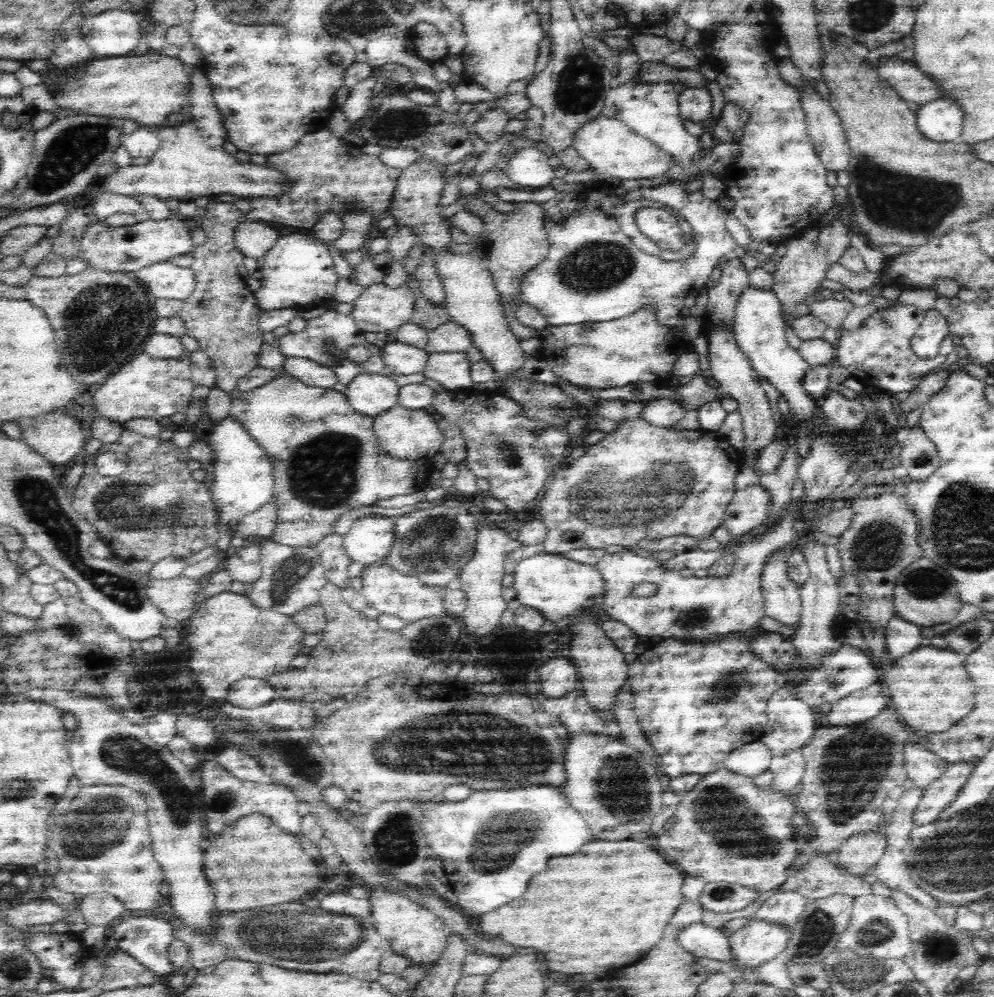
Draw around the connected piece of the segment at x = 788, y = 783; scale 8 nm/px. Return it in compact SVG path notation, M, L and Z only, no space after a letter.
M801 749L790 752L788 756L772 755L769 770L773 776L770 787L780 794L790 794L792 788L798 788L805 771Z

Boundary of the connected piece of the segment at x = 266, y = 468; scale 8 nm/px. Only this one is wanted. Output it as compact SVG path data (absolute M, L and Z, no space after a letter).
M228 415L211 424L206 441L214 455L215 484L210 493L218 509L220 524L231 522L230 526L234 531L239 518L273 500L275 479L272 463L240 421Z

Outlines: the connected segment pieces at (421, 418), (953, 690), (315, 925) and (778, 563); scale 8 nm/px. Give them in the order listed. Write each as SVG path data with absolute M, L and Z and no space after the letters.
M394 406L391 410L373 417L373 430L382 448L400 460L418 460L438 454L444 442L444 435L431 414L422 410L408 410L404 406Z
M918 648L898 658L884 674L882 682L890 696L890 704L894 706L896 716L912 726L909 730L944 732L972 712L976 688L968 678L960 658L962 656L940 648Z
M292 902L292 904L274 904L264 908L250 908L250 910L235 910L218 912L216 927L218 934L210 939L207 936L196 936L187 926L179 922L168 908L162 910L162 915L168 917L168 921L174 926L176 939L188 944L192 969L204 971L216 964L234 958L235 960L246 960L252 964L270 964L284 970L300 970L300 972L312 973L344 973L356 978L375 981L378 978L382 956L389 950L387 940L379 935L371 921L364 922L356 916L337 915L329 913L318 907L311 909L307 905Z
M775 552L763 568L761 587L765 616L786 628L798 629L802 620L799 589L786 574L787 552Z

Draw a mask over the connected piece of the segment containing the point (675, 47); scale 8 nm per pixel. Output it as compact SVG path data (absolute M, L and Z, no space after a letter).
M638 35L630 40L635 46L634 52L642 58L644 63L662 63L664 58L668 58L670 54L682 52L686 48L683 42L673 41L668 37Z

